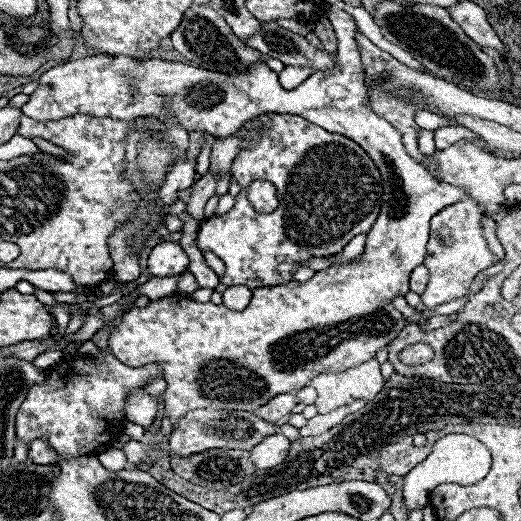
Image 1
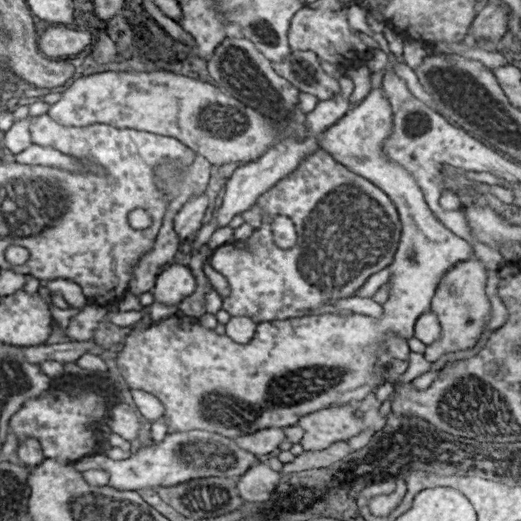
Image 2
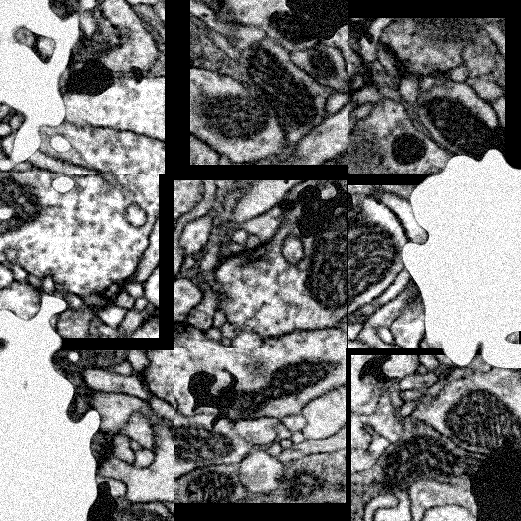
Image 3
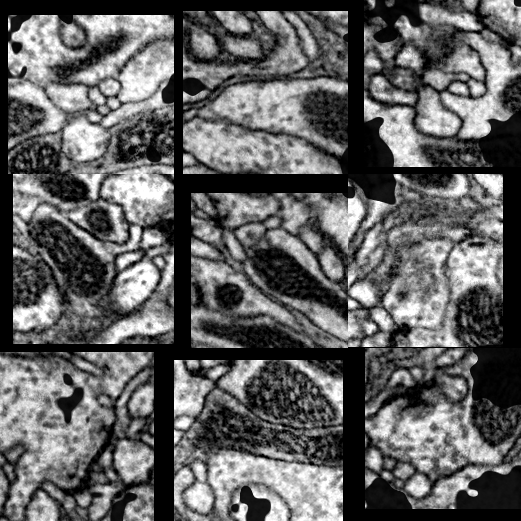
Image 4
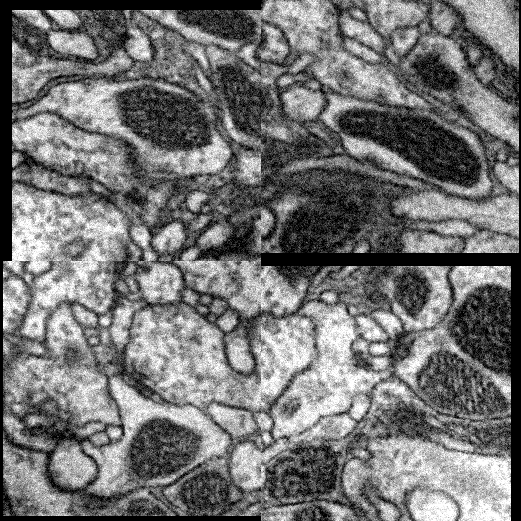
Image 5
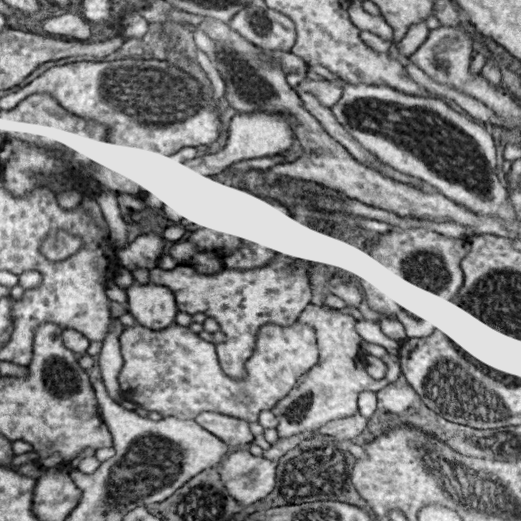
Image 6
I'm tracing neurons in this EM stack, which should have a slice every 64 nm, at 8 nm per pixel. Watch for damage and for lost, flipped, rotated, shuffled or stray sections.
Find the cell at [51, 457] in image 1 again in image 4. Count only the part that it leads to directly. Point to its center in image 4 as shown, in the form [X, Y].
[380, 89]

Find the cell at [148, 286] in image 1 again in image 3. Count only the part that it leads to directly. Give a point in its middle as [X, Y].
[112, 315]

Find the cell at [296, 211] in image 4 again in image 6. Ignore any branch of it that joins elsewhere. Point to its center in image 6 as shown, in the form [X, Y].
[447, 13]

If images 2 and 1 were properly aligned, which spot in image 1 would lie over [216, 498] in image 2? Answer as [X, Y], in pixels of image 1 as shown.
[230, 470]

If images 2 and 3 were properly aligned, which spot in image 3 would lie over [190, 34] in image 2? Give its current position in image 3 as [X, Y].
[216, 30]

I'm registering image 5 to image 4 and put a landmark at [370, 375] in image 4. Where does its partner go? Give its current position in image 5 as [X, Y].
[191, 223]

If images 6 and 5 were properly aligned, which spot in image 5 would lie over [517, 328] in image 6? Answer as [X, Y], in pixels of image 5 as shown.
[501, 347]

